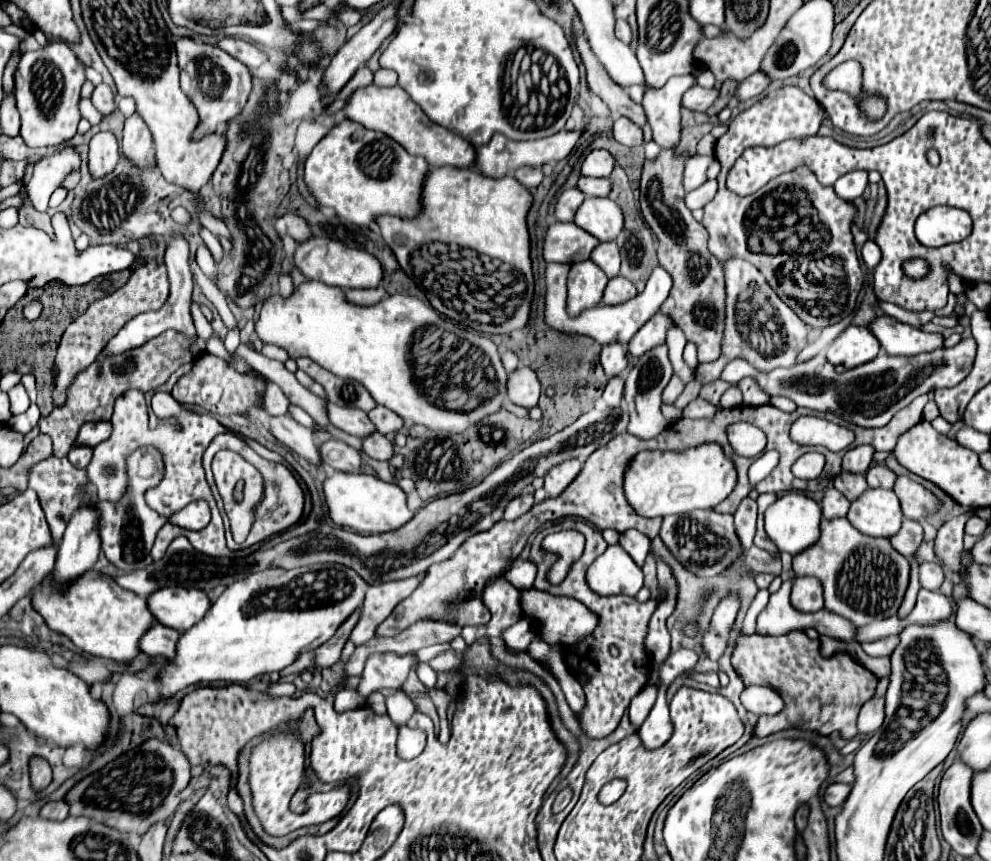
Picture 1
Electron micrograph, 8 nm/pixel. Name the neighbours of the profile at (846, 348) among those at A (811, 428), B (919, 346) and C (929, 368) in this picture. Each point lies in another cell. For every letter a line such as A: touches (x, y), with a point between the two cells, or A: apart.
A: apart
B: touches (876, 338)
C: touches (864, 362)

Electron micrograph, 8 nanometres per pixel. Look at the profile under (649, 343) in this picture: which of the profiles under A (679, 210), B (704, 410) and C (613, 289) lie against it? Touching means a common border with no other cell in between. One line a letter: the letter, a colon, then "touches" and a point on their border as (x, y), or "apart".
A: touches (670, 317)
B: apart
C: apart

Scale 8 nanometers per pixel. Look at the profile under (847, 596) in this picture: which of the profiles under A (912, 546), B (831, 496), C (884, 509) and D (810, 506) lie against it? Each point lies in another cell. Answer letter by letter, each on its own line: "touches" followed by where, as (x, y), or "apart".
A: touches (896, 550)
B: touches (834, 517)
C: touches (864, 533)
D: touches (813, 545)

